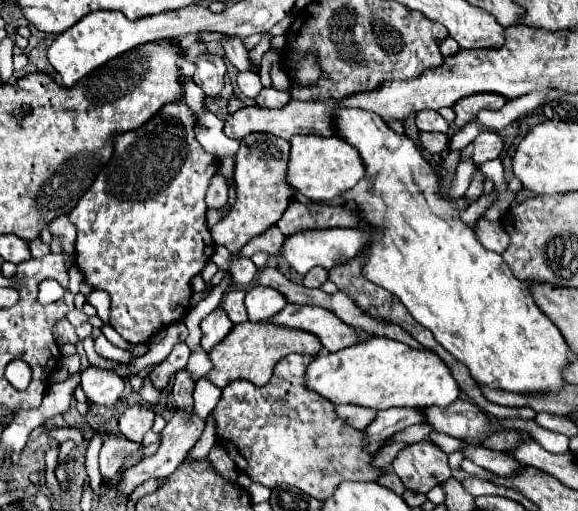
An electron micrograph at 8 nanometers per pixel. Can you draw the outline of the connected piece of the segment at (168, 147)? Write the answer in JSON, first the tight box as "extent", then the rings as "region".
{"extent":[69,100,219,344],"region":[[[179,100],[165,104],[141,128],[119,134],[111,160],[101,168],[91,188],[69,212],[71,222],[77,226],[77,266],[85,282],[111,296],[109,324],[129,344],[143,344],[157,330],[185,316],[193,294],[189,280],[205,268],[215,252],[215,242],[205,224],[205,192],[209,180],[219,172],[219,160],[197,142],[195,124],[197,116]]]}

